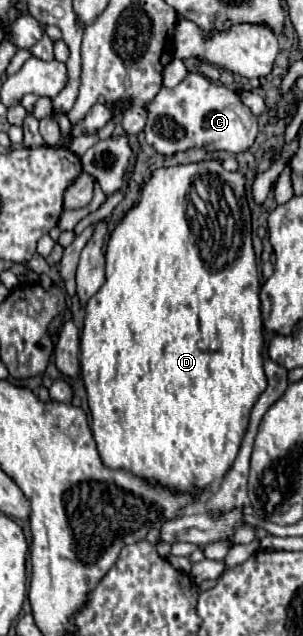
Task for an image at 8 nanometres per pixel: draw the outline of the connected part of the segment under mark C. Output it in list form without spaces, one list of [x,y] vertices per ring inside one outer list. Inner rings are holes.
[[[189,72],[175,88],[163,86],[145,110],[145,140],[165,156],[191,148],[209,148],[211,152],[227,150],[231,154],[239,154],[247,150],[257,136],[257,120],[251,110],[241,104],[231,88],[211,82],[201,72]]]

